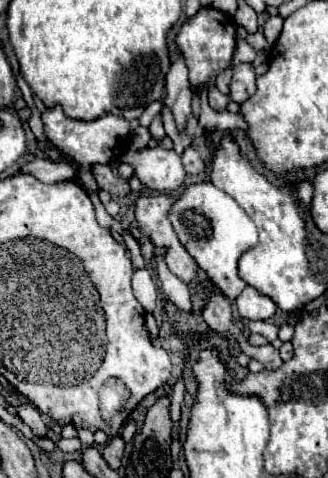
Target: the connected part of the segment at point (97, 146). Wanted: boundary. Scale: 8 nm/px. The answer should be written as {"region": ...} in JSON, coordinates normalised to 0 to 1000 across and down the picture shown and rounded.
{"region":[[[162,222],[162,226],[137,226],[137,234],[125,238],[125,251],[131,251],[137,285],[186,318],[210,322],[216,331],[229,331],[253,347],[284,347],[296,339],[308,339],[308,343],[332,339],[345,326],[357,326],[369,318],[375,293],[393,280],[393,255],[381,247],[357,247],[345,238],[320,238],[296,251],[259,255],[259,251],[223,251],[223,247],[198,243],[180,222]]]}

